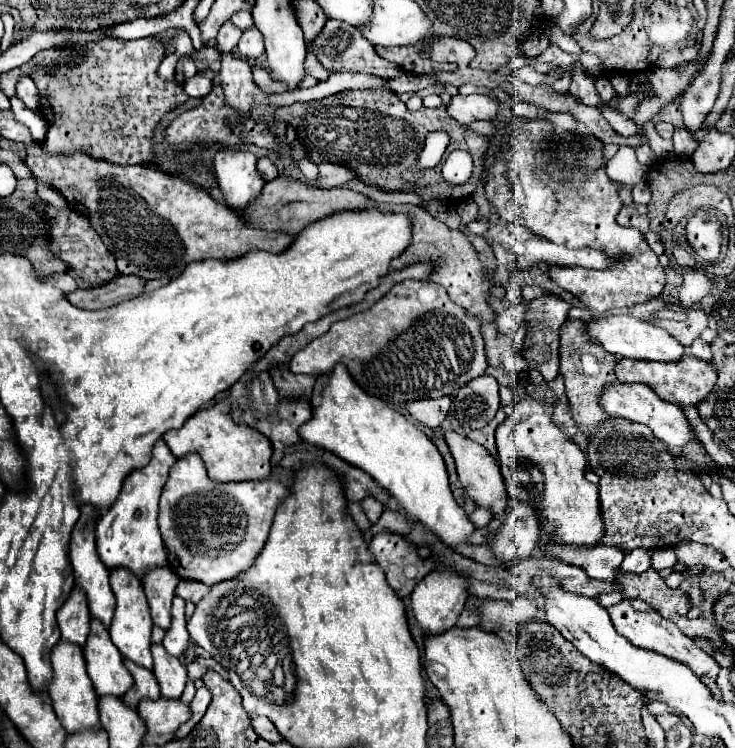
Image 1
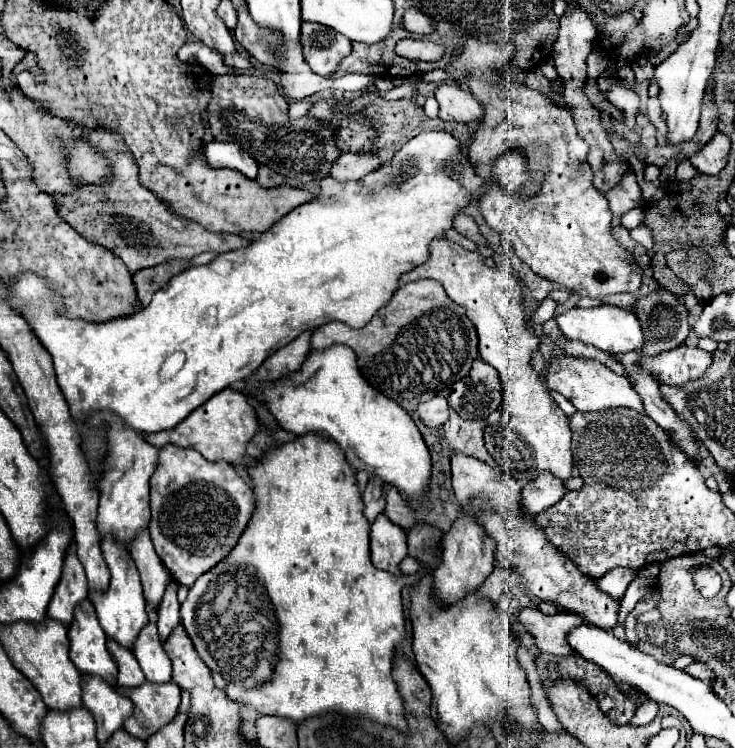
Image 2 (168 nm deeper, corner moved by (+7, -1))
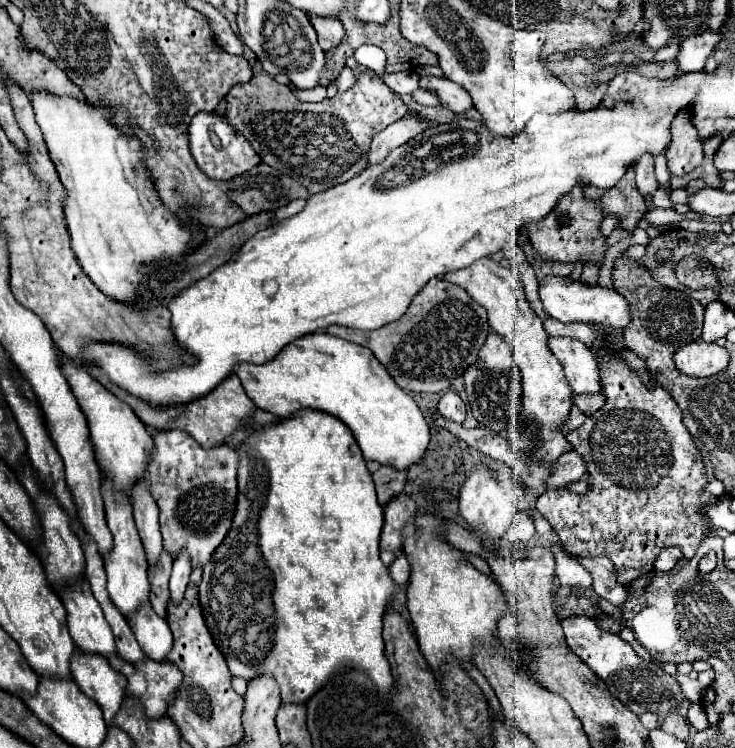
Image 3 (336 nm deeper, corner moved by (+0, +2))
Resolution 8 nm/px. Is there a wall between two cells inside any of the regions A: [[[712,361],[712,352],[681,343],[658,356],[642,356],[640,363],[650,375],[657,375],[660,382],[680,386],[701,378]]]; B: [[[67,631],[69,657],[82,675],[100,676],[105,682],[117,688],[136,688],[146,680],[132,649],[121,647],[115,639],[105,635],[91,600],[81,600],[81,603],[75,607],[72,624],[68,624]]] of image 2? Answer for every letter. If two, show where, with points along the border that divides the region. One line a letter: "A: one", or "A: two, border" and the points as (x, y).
A: one
B: two, border (109, 638), (105, 645), (117, 668), (116, 685)

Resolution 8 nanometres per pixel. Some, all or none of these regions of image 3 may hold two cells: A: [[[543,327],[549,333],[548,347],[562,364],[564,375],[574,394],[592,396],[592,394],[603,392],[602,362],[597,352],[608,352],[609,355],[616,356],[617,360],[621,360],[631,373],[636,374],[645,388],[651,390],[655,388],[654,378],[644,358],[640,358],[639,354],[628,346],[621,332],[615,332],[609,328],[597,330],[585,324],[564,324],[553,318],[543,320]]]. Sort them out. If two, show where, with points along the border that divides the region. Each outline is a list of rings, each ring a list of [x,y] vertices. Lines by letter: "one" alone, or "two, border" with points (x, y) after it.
A: two, border (549, 336), (575, 337), (596, 352)

